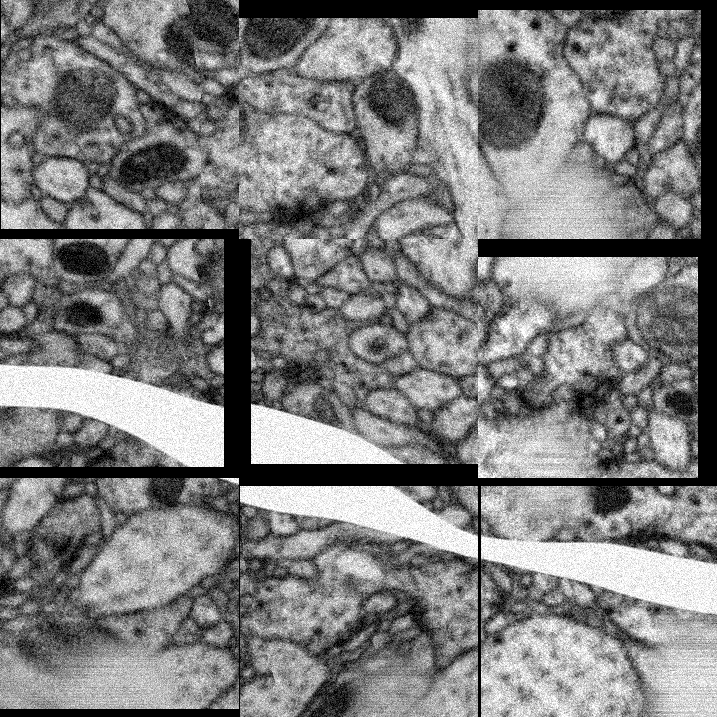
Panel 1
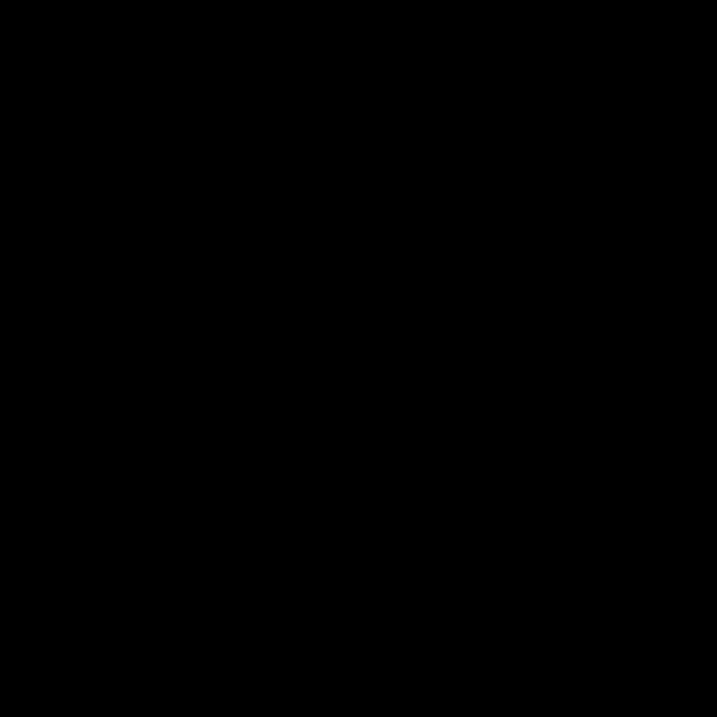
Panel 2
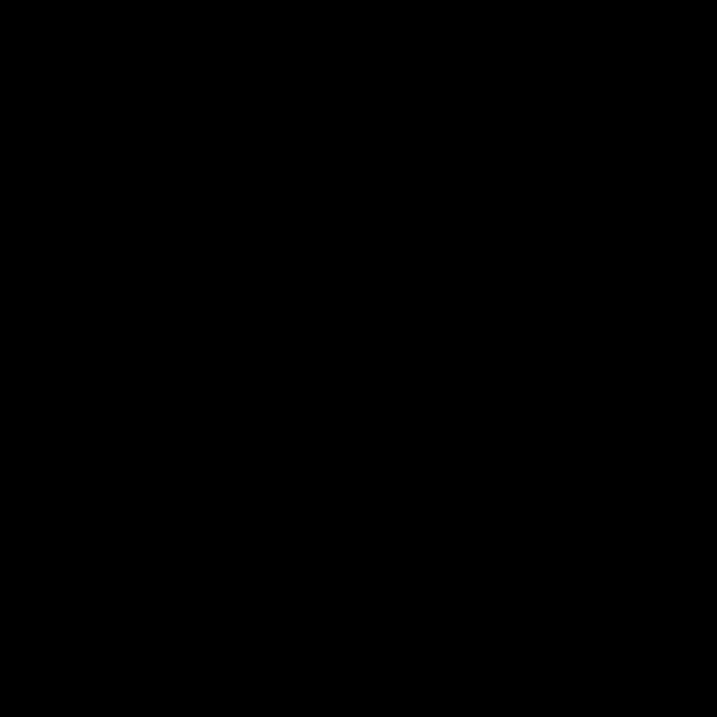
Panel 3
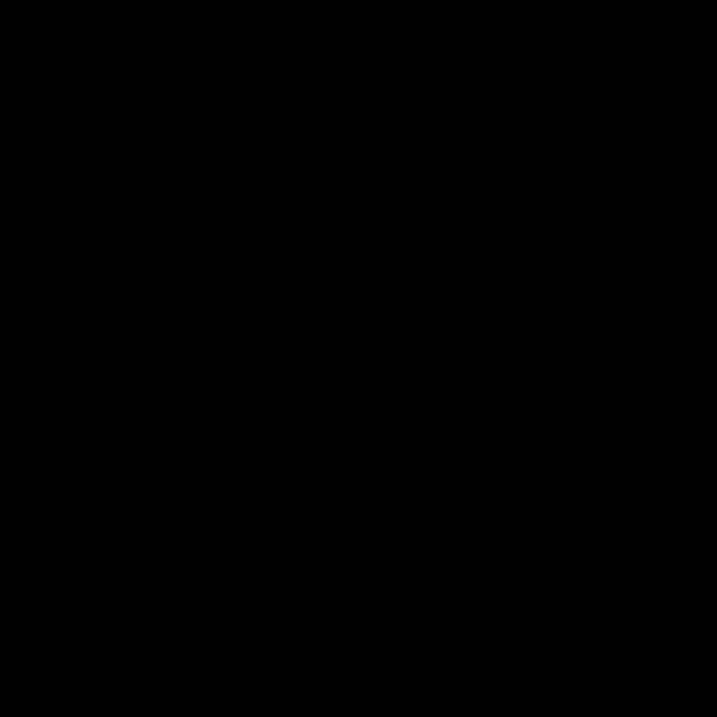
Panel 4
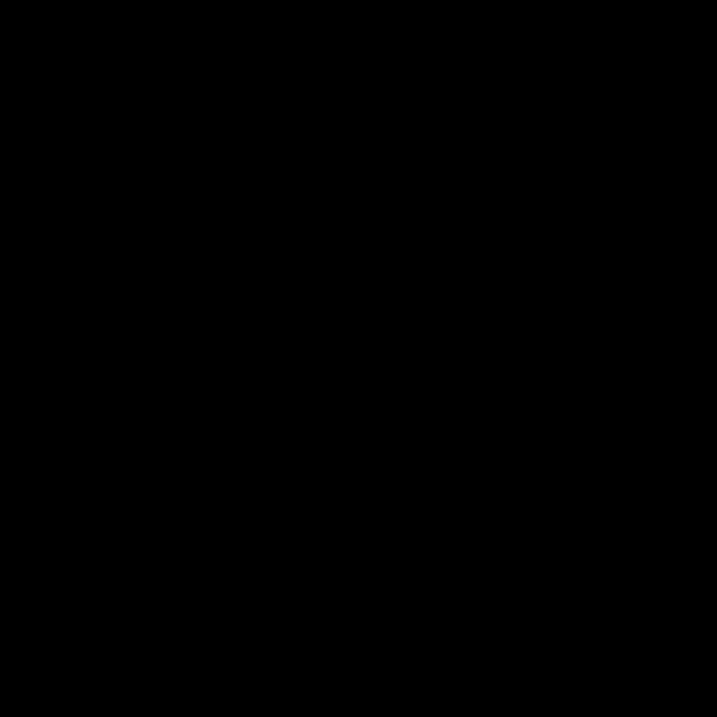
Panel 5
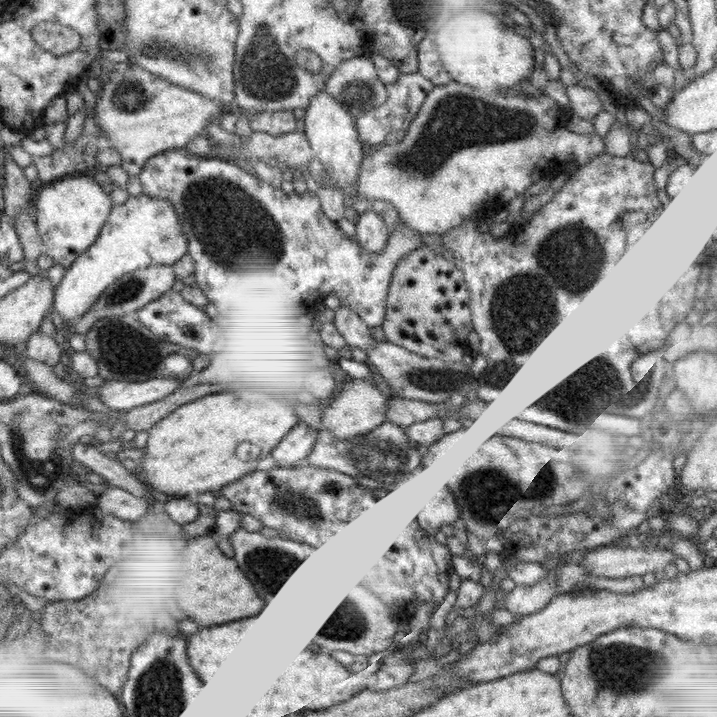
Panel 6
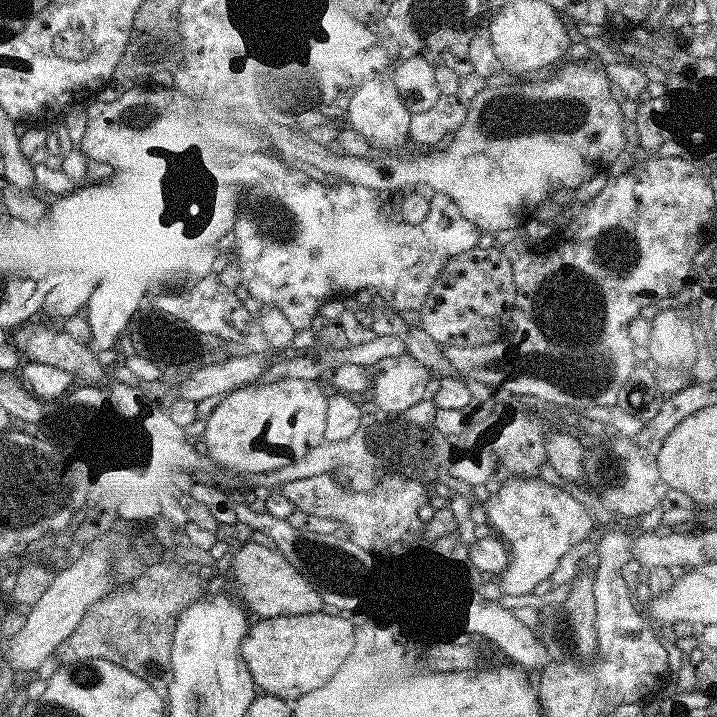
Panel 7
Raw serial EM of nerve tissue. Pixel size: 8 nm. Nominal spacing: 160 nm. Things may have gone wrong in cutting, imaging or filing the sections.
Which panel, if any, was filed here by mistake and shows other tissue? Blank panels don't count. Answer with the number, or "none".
none

